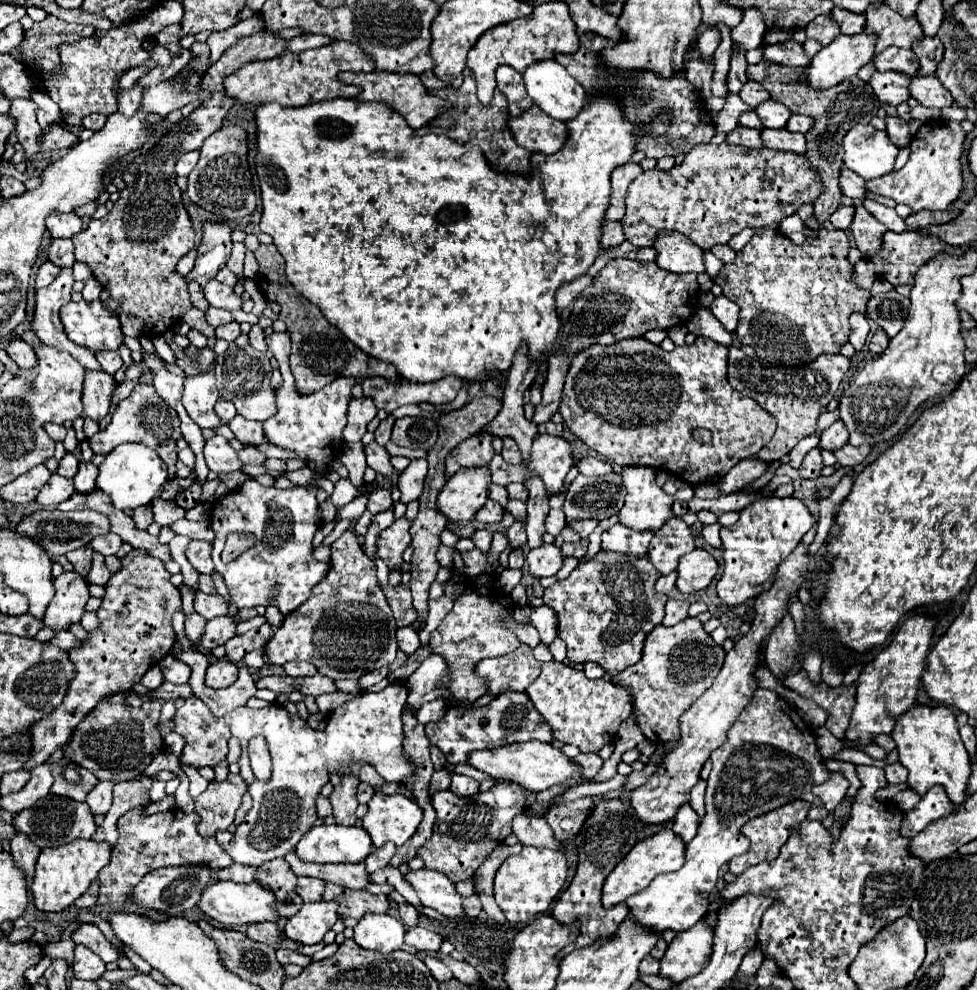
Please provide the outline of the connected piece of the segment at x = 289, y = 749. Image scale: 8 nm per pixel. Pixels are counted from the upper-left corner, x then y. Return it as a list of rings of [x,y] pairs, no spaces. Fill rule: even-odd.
[[[389,683],[379,693],[363,691],[359,697],[349,699],[329,713],[327,727],[323,731],[313,729],[299,713],[291,715],[283,705],[273,703],[265,709],[237,707],[225,715],[225,723],[231,733],[241,741],[241,775],[249,783],[253,807],[245,821],[237,827],[233,841],[225,845],[225,851],[235,863],[261,865],[265,861],[285,857],[295,851],[299,839],[315,825],[317,809],[315,801],[321,795],[323,785],[329,783],[333,771],[343,773],[355,763],[371,765],[385,781],[405,783],[413,777],[419,765],[411,763],[411,757],[403,749],[403,721],[401,711],[407,701],[407,687],[403,683]],[[263,735],[271,751],[273,777],[265,783],[251,783],[251,767],[247,759],[247,743],[251,737]]]

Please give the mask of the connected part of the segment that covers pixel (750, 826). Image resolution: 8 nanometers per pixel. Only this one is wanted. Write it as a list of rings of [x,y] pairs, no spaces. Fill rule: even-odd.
[[[793,801],[785,807],[779,807],[777,811],[771,811],[769,815],[761,815],[757,819],[751,819],[743,831],[751,839],[751,847],[745,855],[729,861],[729,871],[733,875],[741,875],[745,869],[763,863],[773,861],[779,855],[779,849],[785,845],[785,841],[791,835],[791,827],[795,823],[803,823],[809,813],[807,801]]]

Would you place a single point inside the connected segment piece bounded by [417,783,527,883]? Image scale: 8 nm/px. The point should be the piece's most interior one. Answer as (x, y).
(466, 831)

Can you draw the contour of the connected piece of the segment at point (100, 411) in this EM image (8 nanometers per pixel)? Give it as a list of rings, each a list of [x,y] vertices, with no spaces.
[[[87,371],[85,391],[83,391],[83,415],[101,421],[109,413],[111,393],[115,389],[115,379],[103,371]]]

